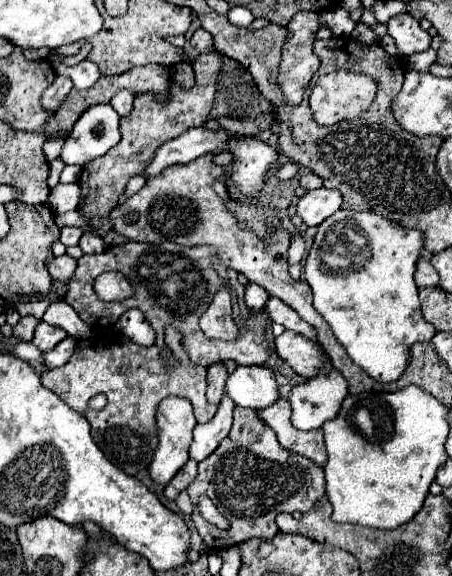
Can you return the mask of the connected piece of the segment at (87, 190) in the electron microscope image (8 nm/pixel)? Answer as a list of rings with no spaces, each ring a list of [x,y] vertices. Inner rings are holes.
[[[213,53],[200,55],[194,62],[192,62],[194,80],[196,80],[194,88],[184,88],[178,82],[170,80],[168,102],[156,100],[158,96],[154,96],[154,92],[144,92],[144,94],[136,96],[132,112],[120,120],[122,140],[118,142],[118,146],[114,146],[108,154],[94,158],[90,164],[84,166],[84,170],[80,174],[80,182],[78,182],[82,186],[82,198],[80,198],[78,210],[82,210],[88,218],[110,214],[110,210],[118,204],[118,198],[124,192],[128,180],[146,166],[146,162],[152,158],[154,150],[160,144],[180,136],[188,128],[204,126],[204,122],[208,120],[208,114],[212,110],[212,102],[214,102],[214,94],[216,94],[216,80],[218,80],[218,72],[222,68],[222,58],[218,53]]]

